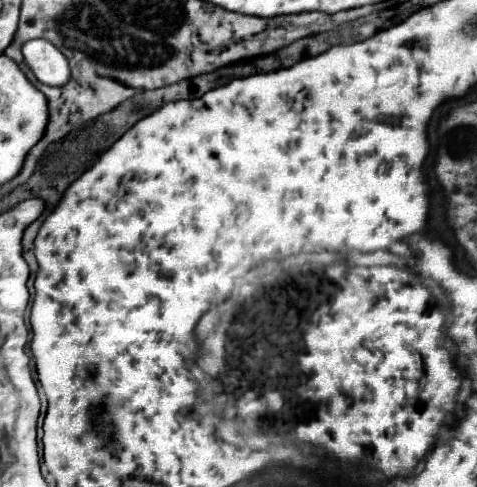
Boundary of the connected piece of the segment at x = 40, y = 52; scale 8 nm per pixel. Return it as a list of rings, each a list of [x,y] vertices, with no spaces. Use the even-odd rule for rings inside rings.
[[[33,39],[23,45],[25,63],[35,77],[51,87],[61,87],[71,79],[71,69],[61,51],[45,39]]]

